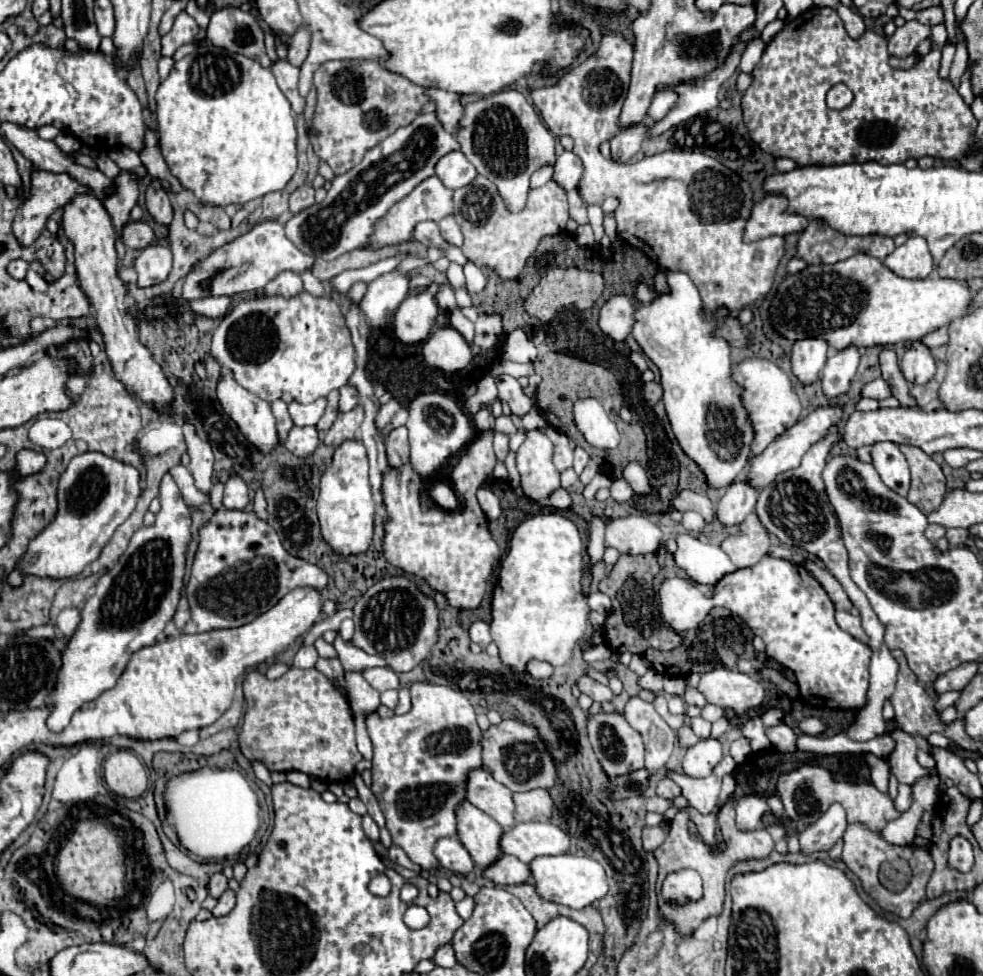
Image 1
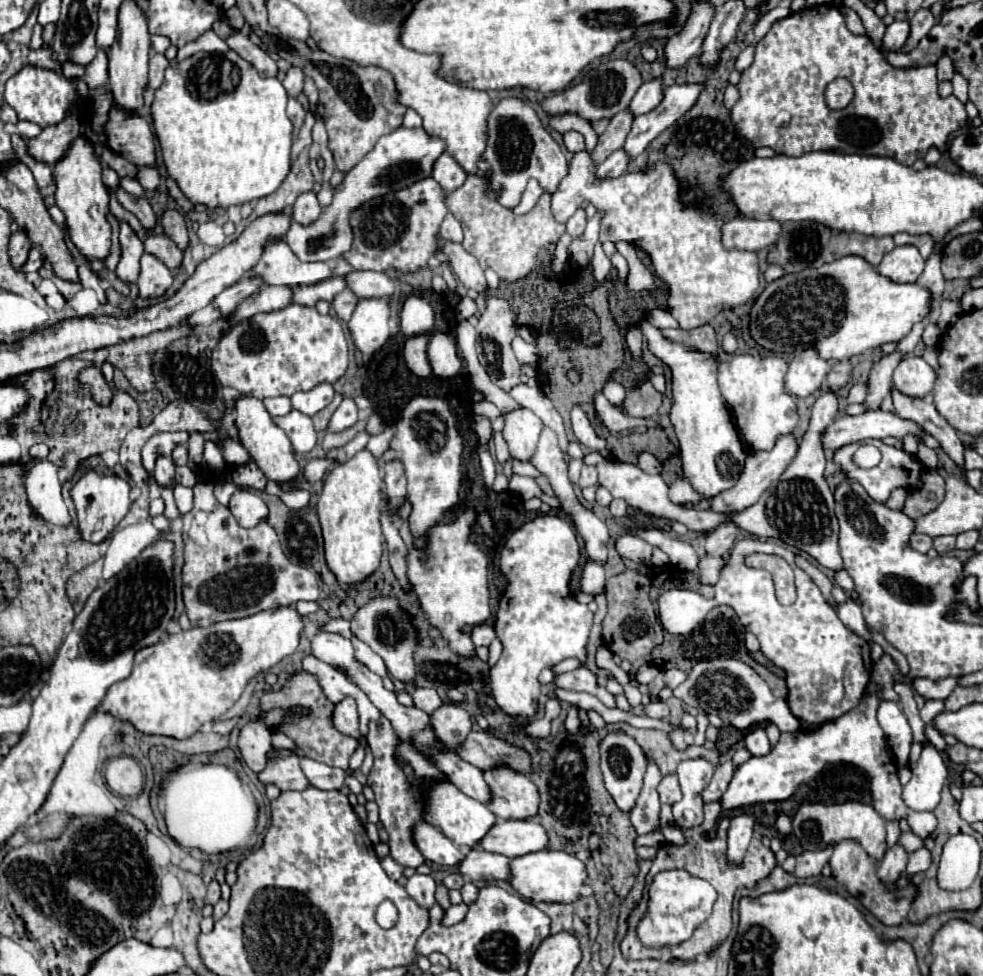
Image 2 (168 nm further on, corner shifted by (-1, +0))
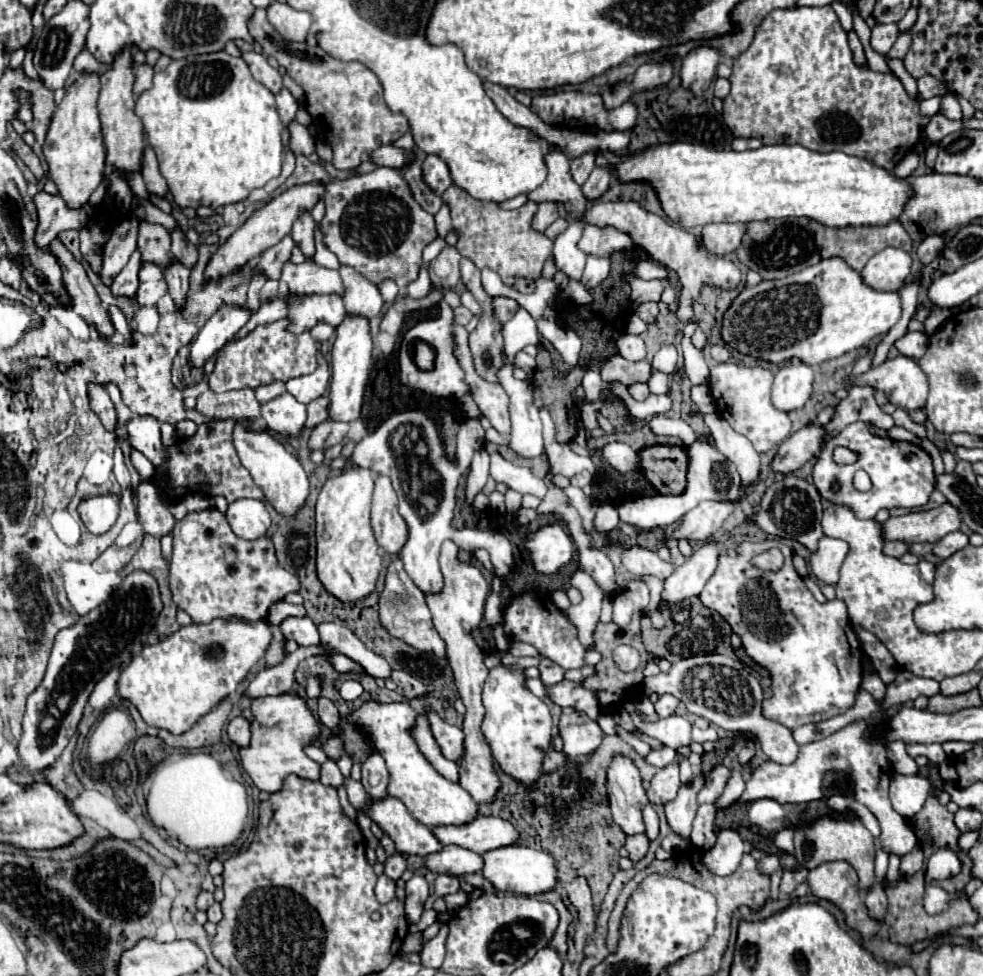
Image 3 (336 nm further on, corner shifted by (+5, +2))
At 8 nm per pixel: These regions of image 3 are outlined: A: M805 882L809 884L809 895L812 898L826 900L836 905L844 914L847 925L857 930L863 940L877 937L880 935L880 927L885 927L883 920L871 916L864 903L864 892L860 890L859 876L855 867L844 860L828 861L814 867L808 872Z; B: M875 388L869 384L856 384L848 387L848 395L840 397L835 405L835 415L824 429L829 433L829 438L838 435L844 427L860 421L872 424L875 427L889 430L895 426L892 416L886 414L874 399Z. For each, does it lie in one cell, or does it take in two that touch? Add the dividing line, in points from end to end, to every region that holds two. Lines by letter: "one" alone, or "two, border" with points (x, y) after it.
A: one
B: one

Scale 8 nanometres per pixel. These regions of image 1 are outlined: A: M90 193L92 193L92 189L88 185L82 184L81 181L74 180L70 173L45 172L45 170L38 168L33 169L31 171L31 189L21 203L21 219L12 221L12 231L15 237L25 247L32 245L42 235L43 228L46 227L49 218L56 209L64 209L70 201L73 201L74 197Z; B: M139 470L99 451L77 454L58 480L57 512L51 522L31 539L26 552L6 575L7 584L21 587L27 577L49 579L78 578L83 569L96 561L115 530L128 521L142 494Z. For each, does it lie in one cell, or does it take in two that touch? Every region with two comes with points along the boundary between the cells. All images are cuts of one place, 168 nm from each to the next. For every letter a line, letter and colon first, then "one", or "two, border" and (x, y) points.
A: one
B: one

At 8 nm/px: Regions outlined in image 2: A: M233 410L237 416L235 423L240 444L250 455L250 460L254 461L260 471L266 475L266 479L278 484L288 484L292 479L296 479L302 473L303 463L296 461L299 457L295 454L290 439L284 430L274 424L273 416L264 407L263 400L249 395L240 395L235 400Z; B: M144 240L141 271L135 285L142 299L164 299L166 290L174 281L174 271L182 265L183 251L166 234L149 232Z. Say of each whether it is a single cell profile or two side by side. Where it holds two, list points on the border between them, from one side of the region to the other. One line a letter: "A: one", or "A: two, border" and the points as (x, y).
A: one
B: two, border (145, 252), (156, 256), (173, 272)

